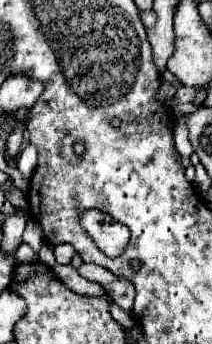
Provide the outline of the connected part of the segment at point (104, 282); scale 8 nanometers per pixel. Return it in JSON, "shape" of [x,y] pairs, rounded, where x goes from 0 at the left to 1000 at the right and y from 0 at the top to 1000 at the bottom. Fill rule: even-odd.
{"shape":[[[387,765],[387,770],[368,776],[368,794],[377,794],[396,811],[415,811],[415,817],[472,823],[500,846],[519,846],[519,840],[528,840],[528,823],[557,817],[557,805],[528,799],[509,782],[462,776],[462,770],[434,770],[434,765]]]}

